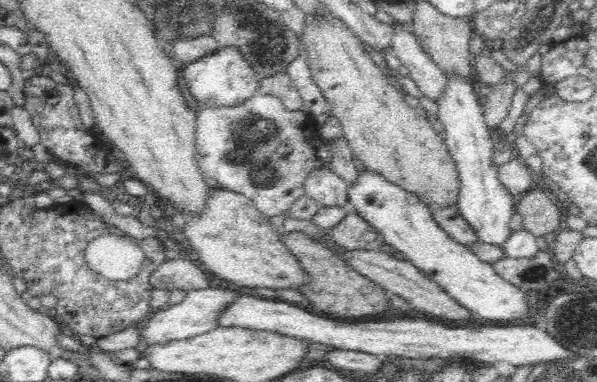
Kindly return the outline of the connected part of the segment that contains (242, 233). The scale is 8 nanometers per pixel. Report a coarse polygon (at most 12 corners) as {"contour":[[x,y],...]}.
{"contour":[[215,188],[179,231],[198,264],[245,288],[299,291],[282,229]]}

